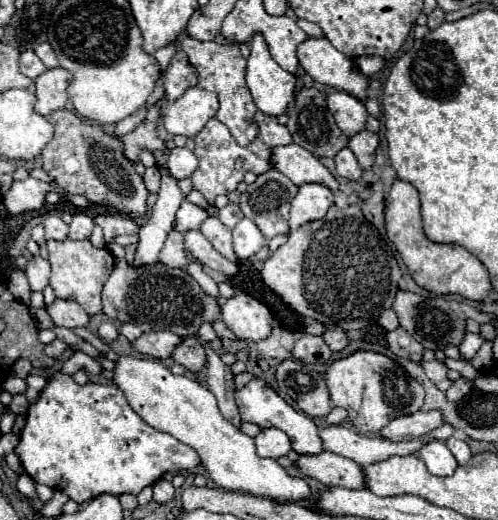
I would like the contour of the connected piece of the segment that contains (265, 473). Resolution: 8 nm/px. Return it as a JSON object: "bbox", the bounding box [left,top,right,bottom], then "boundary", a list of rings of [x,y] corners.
{"bbox":[114,356,312,504],"boundary":[[[120,356],[114,370],[114,384],[124,392],[128,404],[144,422],[192,446],[216,486],[270,498],[276,504],[300,502],[312,496],[312,490],[304,478],[290,476],[274,458],[260,458],[256,454],[254,438],[246,436],[238,426],[232,426],[232,422],[220,414],[216,396],[196,380],[188,376],[174,376],[156,358]]]}

